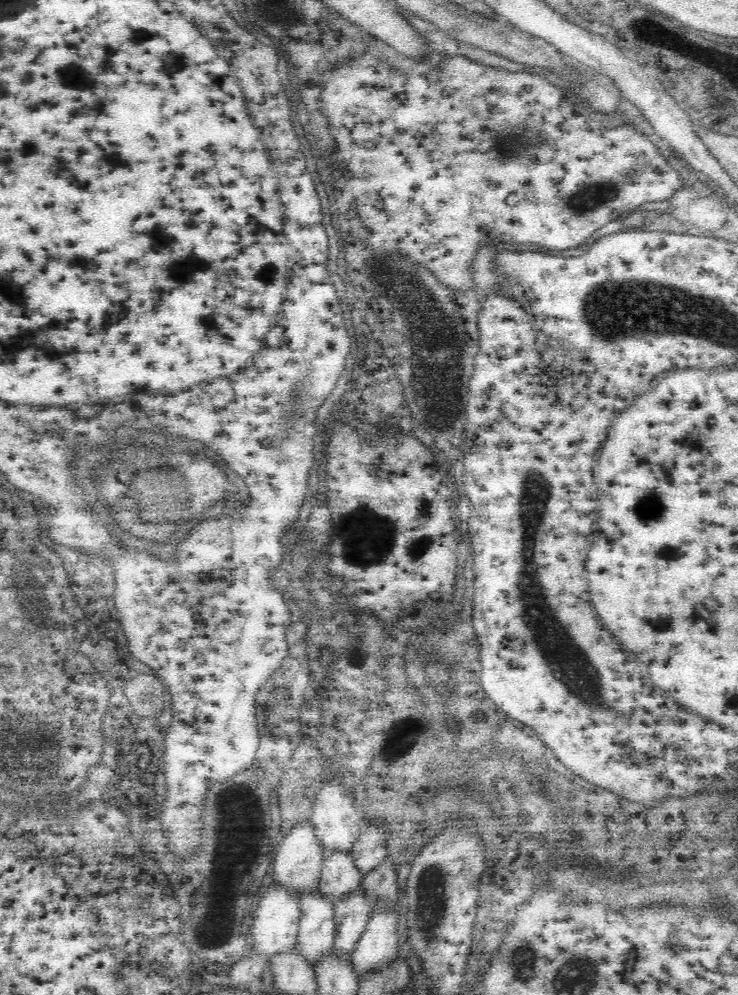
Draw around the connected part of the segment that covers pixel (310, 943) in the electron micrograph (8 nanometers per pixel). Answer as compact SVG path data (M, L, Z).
M320 891L304 893L299 903L301 916L295 948L315 969L333 950L334 907Z

